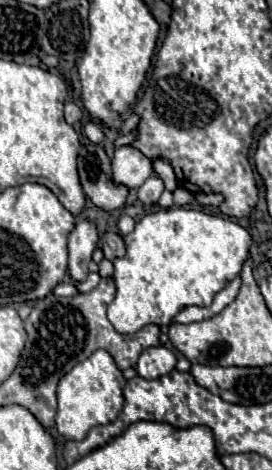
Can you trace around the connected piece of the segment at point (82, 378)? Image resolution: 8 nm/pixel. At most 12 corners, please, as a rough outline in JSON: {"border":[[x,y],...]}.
{"border":[[106,350],[58,384],[58,432],[114,422],[126,380]]}

